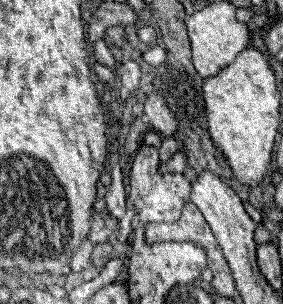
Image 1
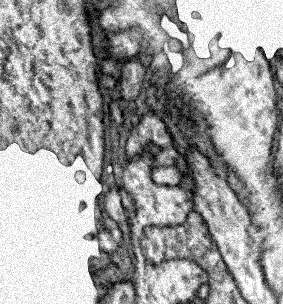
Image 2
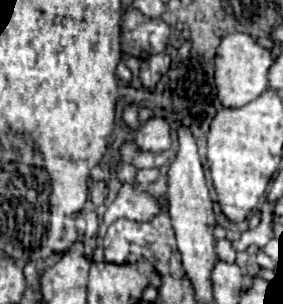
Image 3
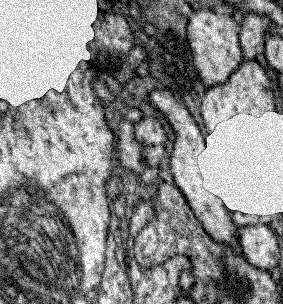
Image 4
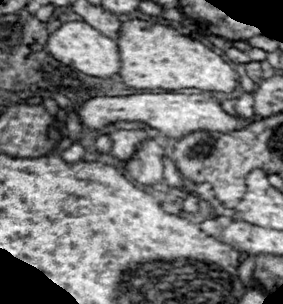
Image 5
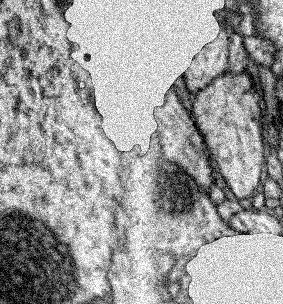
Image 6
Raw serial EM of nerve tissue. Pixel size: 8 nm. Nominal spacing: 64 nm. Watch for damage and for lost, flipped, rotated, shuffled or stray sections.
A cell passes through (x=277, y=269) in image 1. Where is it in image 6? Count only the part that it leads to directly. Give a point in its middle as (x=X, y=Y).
(x=262, y=227)

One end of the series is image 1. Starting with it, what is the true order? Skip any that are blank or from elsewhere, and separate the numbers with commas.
1, 2, 3, 4, 5, 6

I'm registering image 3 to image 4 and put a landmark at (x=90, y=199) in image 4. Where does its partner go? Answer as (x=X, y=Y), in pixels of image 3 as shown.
(x=74, y=183)

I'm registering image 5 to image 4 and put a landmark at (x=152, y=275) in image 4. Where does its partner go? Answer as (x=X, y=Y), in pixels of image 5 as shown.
(x=252, y=202)

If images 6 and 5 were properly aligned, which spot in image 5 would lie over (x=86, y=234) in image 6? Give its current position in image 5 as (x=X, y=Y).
(x=182, y=241)

